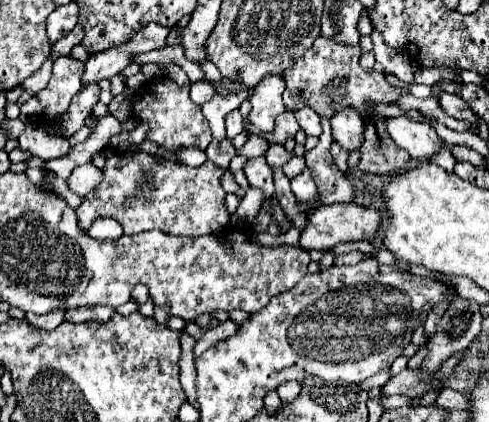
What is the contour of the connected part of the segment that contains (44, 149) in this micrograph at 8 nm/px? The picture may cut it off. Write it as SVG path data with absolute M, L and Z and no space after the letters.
M28 123L22 136L18 138L18 146L24 148L24 152L30 152L32 156L38 156L42 160L52 160L66 155L71 149L68 139L63 137L56 139L57 136L47 132L46 129Z

